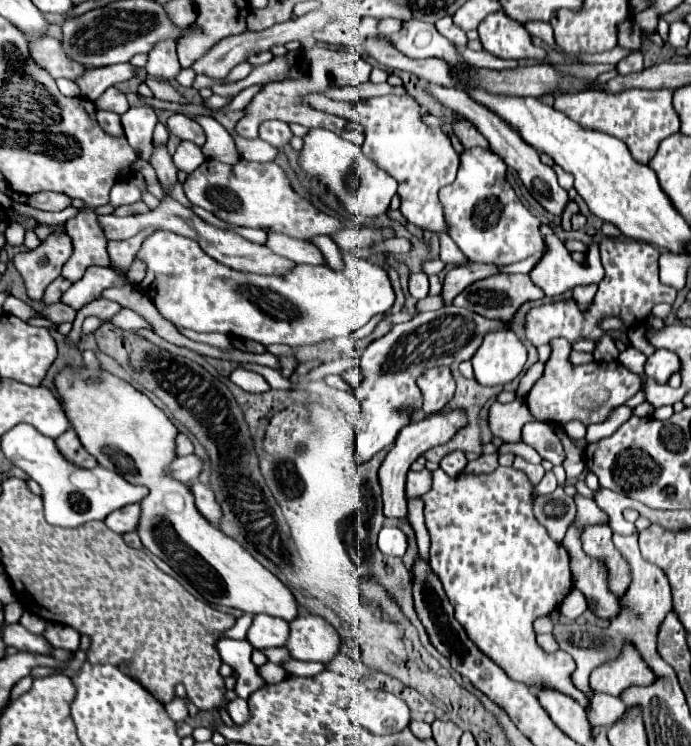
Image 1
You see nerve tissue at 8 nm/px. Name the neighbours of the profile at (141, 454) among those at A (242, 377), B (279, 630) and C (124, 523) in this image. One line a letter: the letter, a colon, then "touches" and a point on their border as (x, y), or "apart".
A: apart
B: touches (272, 615)
C: touches (138, 516)

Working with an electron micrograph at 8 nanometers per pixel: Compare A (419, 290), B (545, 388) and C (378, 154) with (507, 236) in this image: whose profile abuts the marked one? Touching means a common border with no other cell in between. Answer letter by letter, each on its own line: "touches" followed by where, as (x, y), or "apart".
A: apart
B: apart
C: touches (441, 188)

